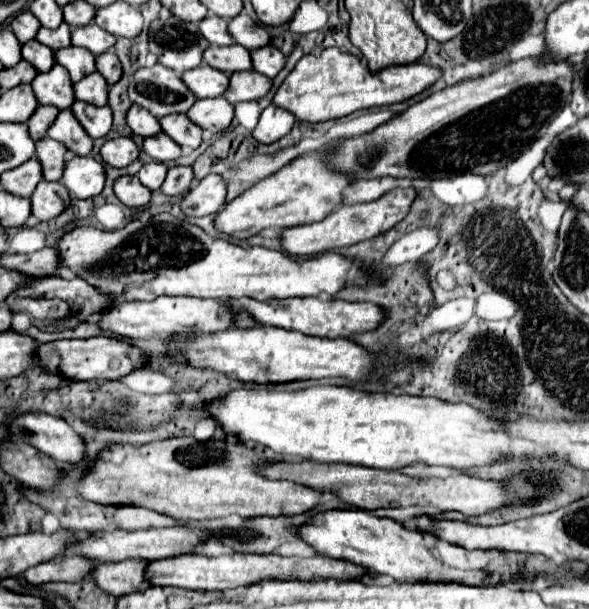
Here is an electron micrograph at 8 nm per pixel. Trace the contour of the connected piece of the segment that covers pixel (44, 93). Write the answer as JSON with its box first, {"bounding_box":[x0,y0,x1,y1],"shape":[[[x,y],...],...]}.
{"bounding_box":[31,64,75,110],"shape":[[[55,64],[49,72],[39,72],[31,86],[39,104],[51,104],[63,110],[69,108],[69,104],[75,100],[69,74],[59,64]]]}

